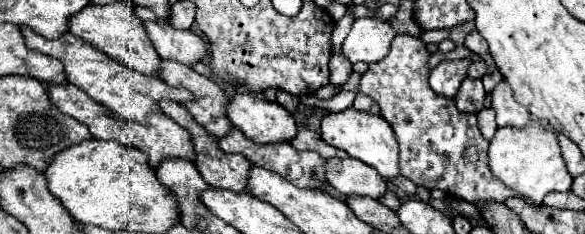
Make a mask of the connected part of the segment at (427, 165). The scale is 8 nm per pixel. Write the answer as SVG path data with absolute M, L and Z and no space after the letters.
M397 35L393 39L393 45L389 49L389 55L377 63L371 63L369 69L361 75L361 87L359 93L369 95L375 103L381 107L381 115L387 119L391 125L395 139L399 143L399 169L401 175L411 179L417 185L423 185L427 189L441 189L453 197L459 197L469 203L479 203L479 201L499 201L503 203L507 197L513 195L511 189L507 189L499 179L491 175L491 169L487 167L487 147L489 141L483 139L479 127L477 127L477 117L461 113L455 107L455 99L447 99L443 95L435 95L427 83L429 77L429 51L421 39L415 39L411 35Z

